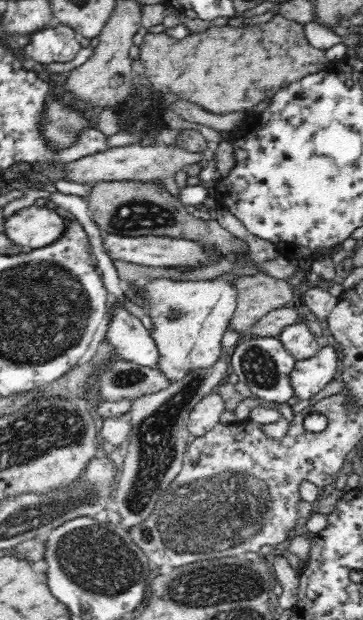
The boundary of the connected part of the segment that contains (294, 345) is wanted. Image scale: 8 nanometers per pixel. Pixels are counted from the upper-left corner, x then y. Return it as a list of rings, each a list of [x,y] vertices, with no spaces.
[[[305,322],[285,326],[278,337],[296,361],[313,358],[321,349],[321,344],[318,343],[316,336],[312,335]]]

